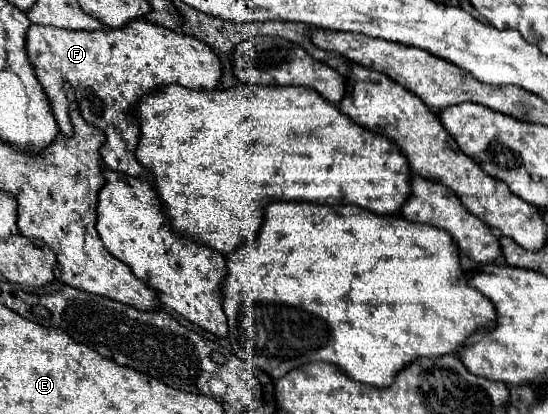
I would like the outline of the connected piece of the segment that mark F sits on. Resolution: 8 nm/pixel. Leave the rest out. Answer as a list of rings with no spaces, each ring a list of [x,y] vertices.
[[[134,19],[122,29],[106,27],[100,31],[66,31],[32,25],[26,45],[28,57],[50,99],[60,131],[66,133],[66,137],[74,133],[64,91],[64,83],[68,81],[76,93],[82,117],[108,137],[108,145],[102,145],[100,149],[102,163],[132,177],[150,177],[150,171],[140,165],[134,155],[140,135],[134,107],[140,99],[152,89],[168,83],[178,83],[196,91],[212,91],[222,77],[222,63],[206,43],[144,19]]]

